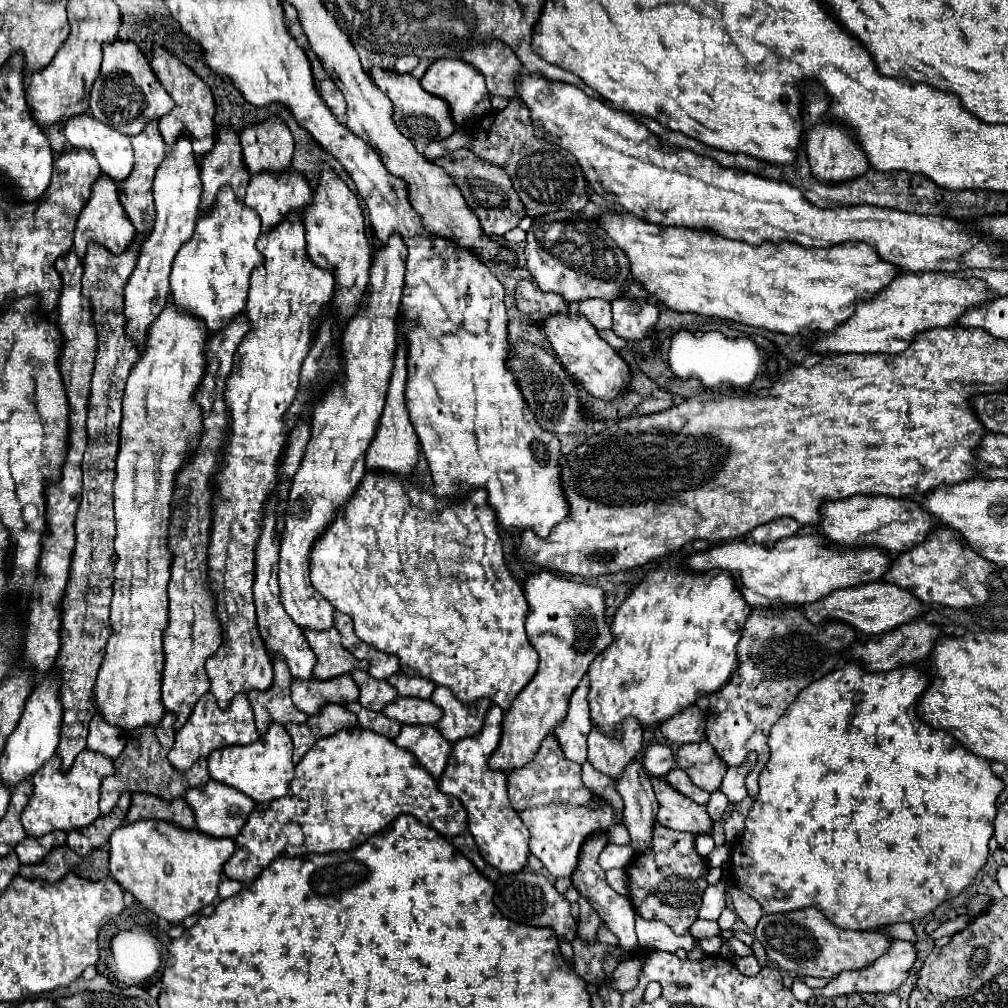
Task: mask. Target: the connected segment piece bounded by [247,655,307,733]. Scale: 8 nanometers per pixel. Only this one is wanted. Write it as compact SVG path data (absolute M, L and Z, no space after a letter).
M279 655L273 659L273 671L275 679L273 685L267 691L259 691L253 695L247 693L249 703L255 713L255 725L259 733L265 733L271 723L303 723L307 721L307 715L299 711L291 701L291 673L287 671L287 663L279 659Z

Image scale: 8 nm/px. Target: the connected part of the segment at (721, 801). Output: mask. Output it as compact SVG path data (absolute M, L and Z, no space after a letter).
M713 791L713 793L711 793L711 799L709 799L709 803L707 803L707 813L709 813L711 821L719 821L719 819L723 817L727 805L729 805L727 797L725 797L721 791Z

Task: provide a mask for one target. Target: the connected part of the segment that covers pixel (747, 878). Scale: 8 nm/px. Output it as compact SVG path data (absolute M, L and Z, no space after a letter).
M849 661L841 669L831 671L823 679L799 691L799 699L787 707L787 715L779 719L769 733L769 761L759 775L759 797L745 819L745 831L733 847L731 871L735 885L749 897L757 899L765 913L783 913L801 907L819 909L831 923L843 929L869 931L899 921L915 921L931 913L945 899L957 897L985 865L989 855L989 839L993 837L993 819L997 813L997 797L1005 789L1003 781L991 771L989 763L963 745L955 745L955 737L947 731L933 729L917 717L917 703L929 685L929 673L905 665L887 673L865 671L859 661Z

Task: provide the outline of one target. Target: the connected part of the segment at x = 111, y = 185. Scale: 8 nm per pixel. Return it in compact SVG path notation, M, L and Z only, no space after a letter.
M103 173L99 175L99 179L93 183L91 187L91 197L87 201L87 205L81 211L81 217L77 221L77 229L75 229L75 253L83 259L85 257L85 249L89 241L95 241L103 247L107 247L111 253L119 255L127 249L127 245L131 245L131 241L135 239L135 227L129 221L123 205L117 199L117 183L107 179Z

